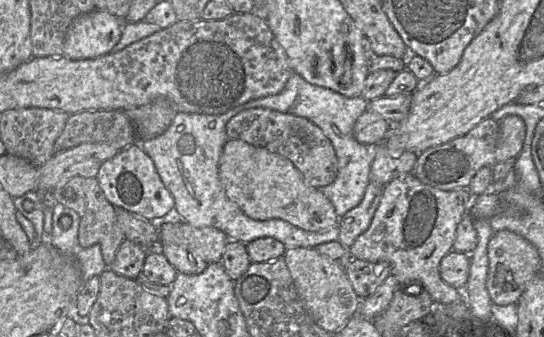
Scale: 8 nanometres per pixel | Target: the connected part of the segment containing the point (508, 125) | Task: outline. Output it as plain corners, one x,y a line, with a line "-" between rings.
509,115
500,121
500,136
496,148
495,159
503,162
517,158
526,136
526,125
517,115

